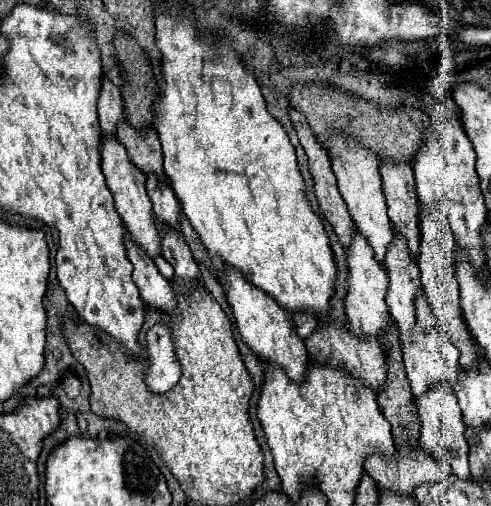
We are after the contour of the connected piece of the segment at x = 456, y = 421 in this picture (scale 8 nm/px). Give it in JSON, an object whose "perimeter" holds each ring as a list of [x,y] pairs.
{"perimeter":[[[436,385],[432,387],[428,393],[424,393],[422,397],[414,399],[416,407],[418,407],[418,417],[420,417],[420,447],[426,451],[428,457],[434,459],[444,459],[450,467],[452,473],[460,479],[470,479],[470,471],[468,471],[468,441],[464,437],[464,423],[462,423],[462,413],[456,401],[456,395],[452,391],[450,385]]]}

